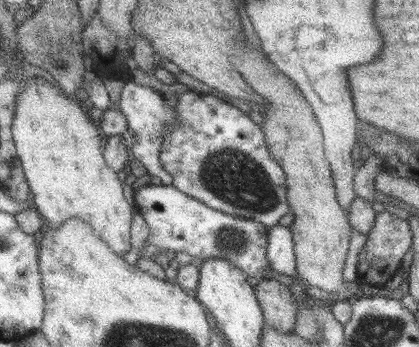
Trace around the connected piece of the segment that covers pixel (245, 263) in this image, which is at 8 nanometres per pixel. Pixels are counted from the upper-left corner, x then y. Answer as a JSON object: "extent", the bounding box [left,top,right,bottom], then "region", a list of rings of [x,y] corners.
{"extent":[134,183,270,279],"region":[[[149,183],[135,190],[134,198],[136,208],[150,228],[146,246],[140,251],[141,257],[152,259],[154,254],[159,253],[173,256],[177,252],[187,252],[203,261],[208,258],[224,258],[247,276],[267,279],[265,269],[270,268],[266,257],[269,229],[264,224],[215,210],[173,185]]]}

